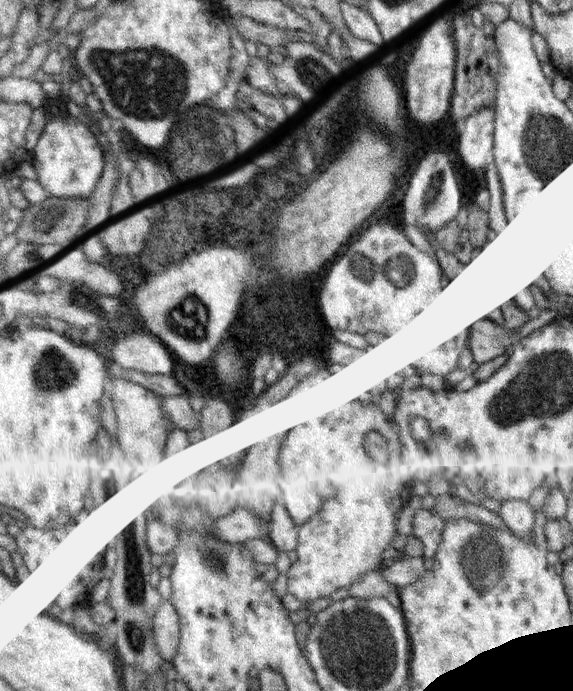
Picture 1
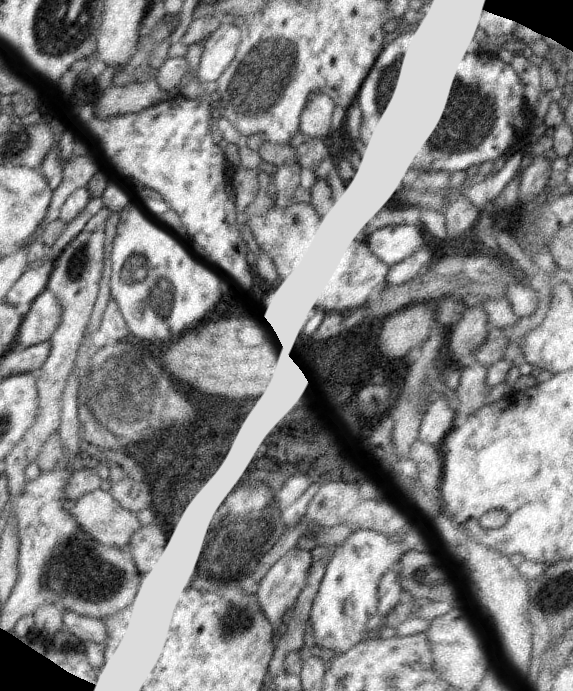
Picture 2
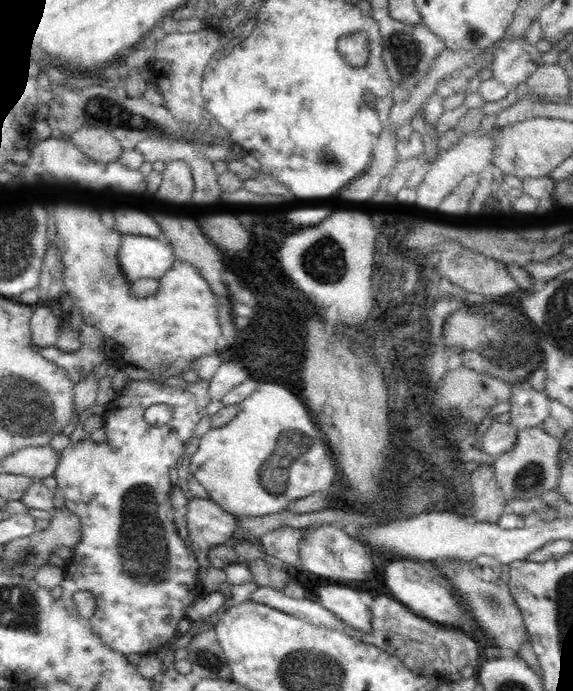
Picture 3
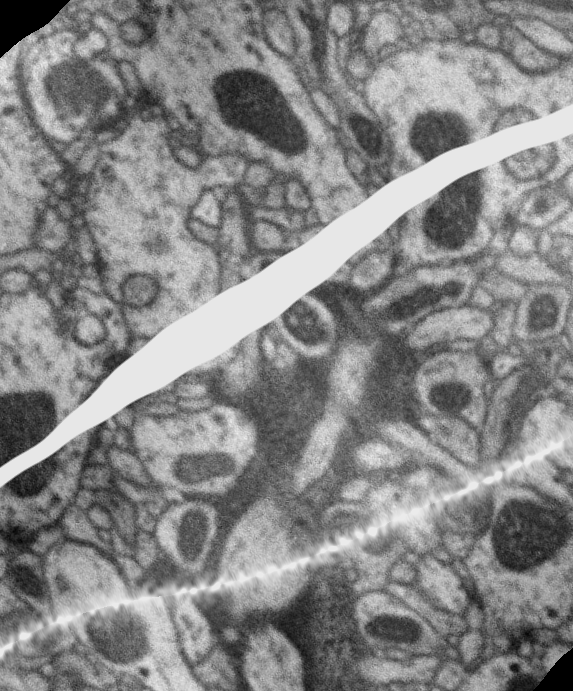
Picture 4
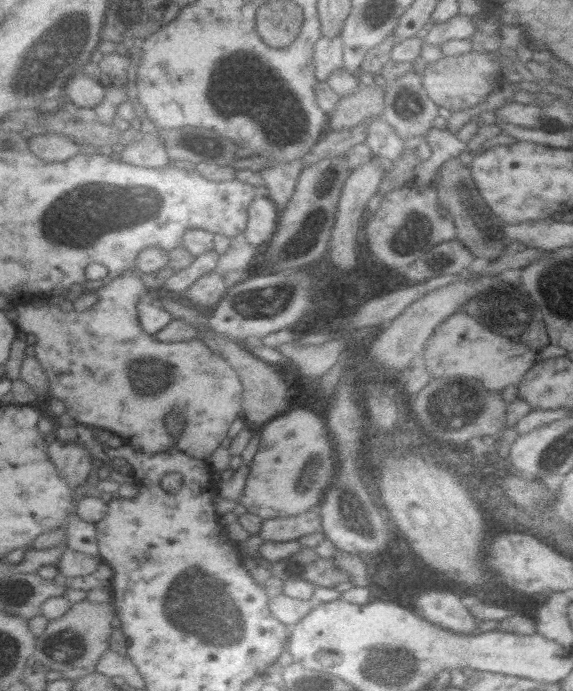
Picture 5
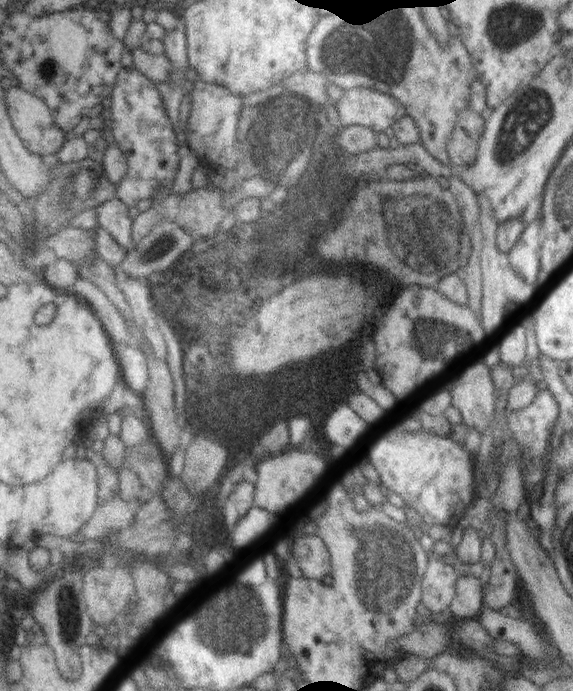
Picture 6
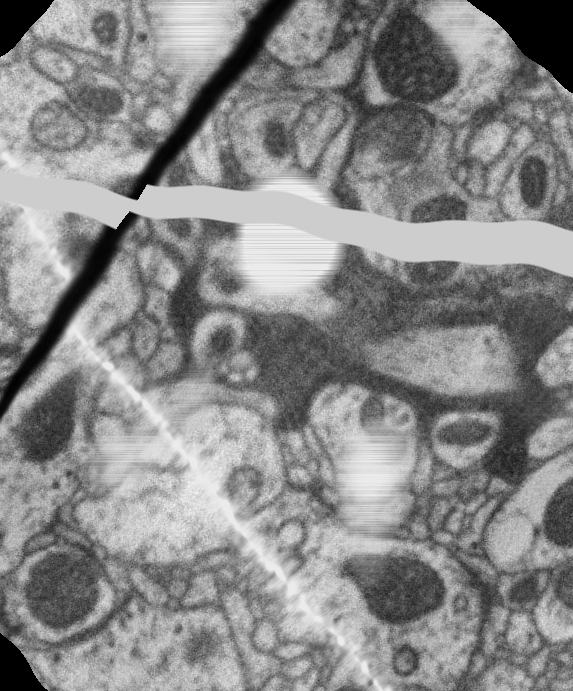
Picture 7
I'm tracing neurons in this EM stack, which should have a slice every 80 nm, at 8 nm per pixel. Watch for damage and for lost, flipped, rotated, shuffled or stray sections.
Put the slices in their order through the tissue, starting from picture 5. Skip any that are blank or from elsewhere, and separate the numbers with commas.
5, 4, 7, 1, 3, 2, 6

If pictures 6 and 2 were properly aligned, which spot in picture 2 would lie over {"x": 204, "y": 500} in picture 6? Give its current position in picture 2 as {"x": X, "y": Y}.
{"x": 436, "y": 287}

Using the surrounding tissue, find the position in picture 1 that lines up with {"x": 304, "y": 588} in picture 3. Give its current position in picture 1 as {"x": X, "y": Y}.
{"x": 476, "y": 191}

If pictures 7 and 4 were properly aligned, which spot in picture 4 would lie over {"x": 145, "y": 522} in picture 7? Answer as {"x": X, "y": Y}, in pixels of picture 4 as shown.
{"x": 139, "y": 185}

